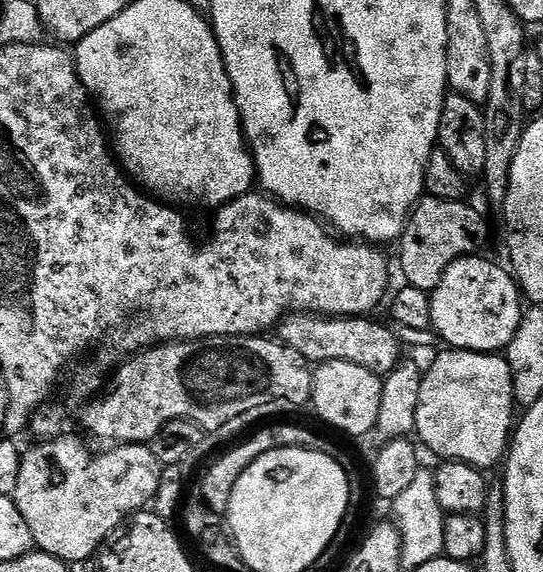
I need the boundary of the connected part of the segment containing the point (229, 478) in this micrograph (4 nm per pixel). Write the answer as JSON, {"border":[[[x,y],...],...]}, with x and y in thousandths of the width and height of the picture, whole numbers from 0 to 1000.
{"border":[[[517,738],[512,745],[492,743],[499,741],[488,741],[468,750],[451,766],[460,764],[453,773],[444,769],[429,776],[438,776],[438,780],[425,781],[409,801],[394,799],[390,802],[394,808],[387,811],[385,823],[379,825],[378,837],[370,843],[370,864],[378,869],[379,881],[394,892],[387,892],[394,900],[420,900],[425,860],[433,853],[433,846],[440,846],[440,832],[448,832],[448,825],[455,825],[455,818],[462,818],[462,811],[470,811],[470,804],[477,804],[477,797],[492,797],[492,790],[506,790],[514,783],[558,783],[560,787],[578,787],[610,795],[622,792],[617,774],[604,773],[599,766],[582,766],[562,745],[538,745],[532,738]]]}

